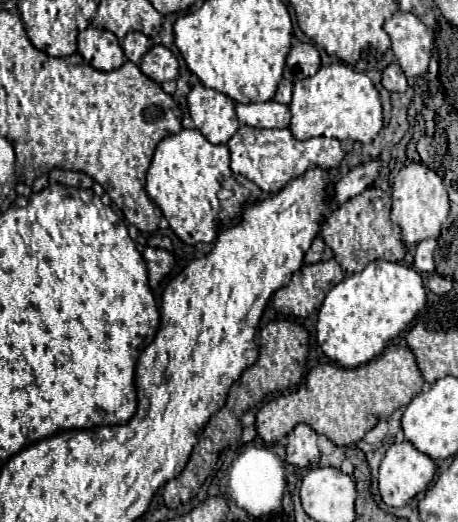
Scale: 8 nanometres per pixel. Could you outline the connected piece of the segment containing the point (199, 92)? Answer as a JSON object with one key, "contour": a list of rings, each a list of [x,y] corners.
{"contour":[[[197,84],[191,88],[187,104],[197,130],[211,144],[227,144],[227,140],[237,132],[239,122],[233,108],[235,102],[229,96]]]}

